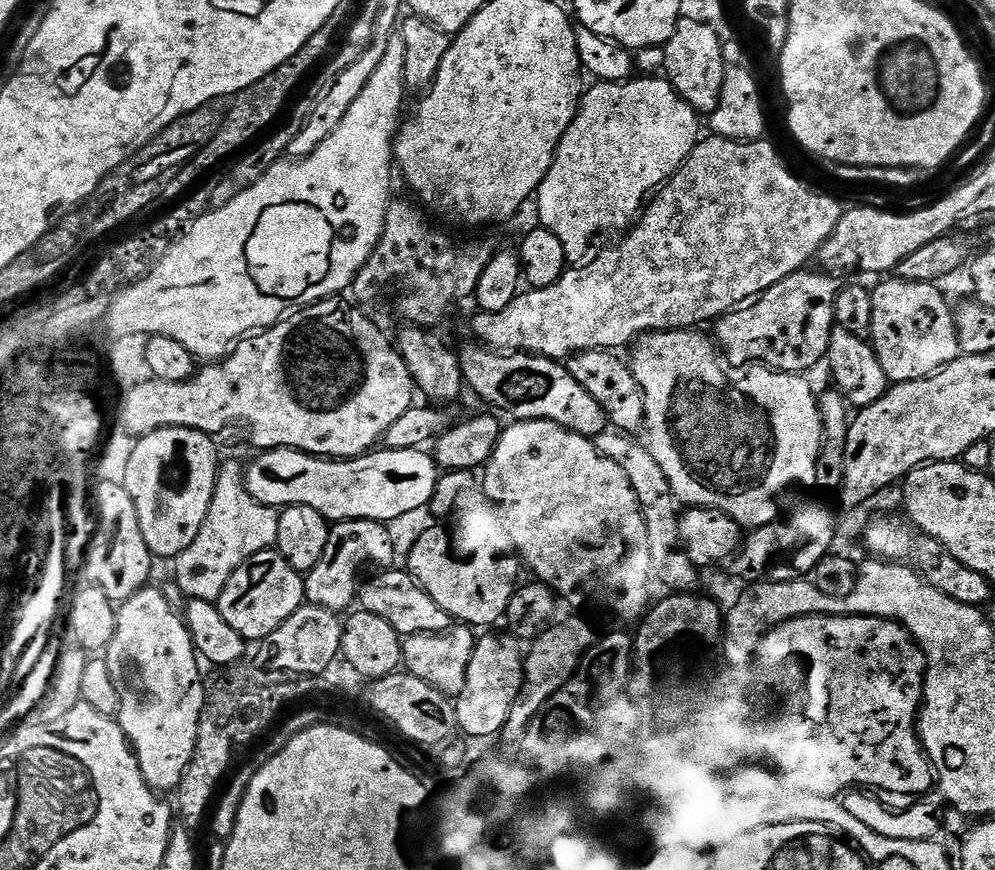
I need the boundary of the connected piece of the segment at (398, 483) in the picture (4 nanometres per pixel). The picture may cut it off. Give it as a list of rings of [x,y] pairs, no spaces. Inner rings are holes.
[[[269,448],[261,451],[260,456],[251,465],[247,465],[244,485],[250,494],[266,506],[277,510],[289,504],[301,504],[318,510],[330,522],[341,520],[400,520],[411,512],[427,509],[434,494],[438,475],[438,465],[427,451],[411,448],[410,450],[373,450],[363,456],[351,458],[317,458],[309,452],[299,452],[297,448]]]

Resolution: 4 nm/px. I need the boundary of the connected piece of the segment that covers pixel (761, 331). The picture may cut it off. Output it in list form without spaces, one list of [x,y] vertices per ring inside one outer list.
[[[801,270],[782,278],[770,290],[766,290],[761,296],[757,296],[747,306],[732,309],[725,316],[715,321],[716,336],[715,343],[719,351],[726,357],[727,363],[752,364],[765,368],[774,368],[778,372],[795,372],[797,374],[808,374],[808,371],[816,363],[823,361],[828,354],[830,346],[830,334],[836,327],[834,318],[834,302],[838,298],[842,284],[835,275],[824,270]]]

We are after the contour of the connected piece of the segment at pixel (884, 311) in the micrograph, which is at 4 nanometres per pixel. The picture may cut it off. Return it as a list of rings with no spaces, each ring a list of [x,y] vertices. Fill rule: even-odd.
[[[884,278],[877,288],[871,289],[874,302],[874,322],[870,343],[878,354],[878,362],[882,362],[882,370],[888,375],[892,384],[901,384],[911,380],[921,380],[932,376],[950,362],[954,362],[962,354],[958,334],[956,333],[956,317],[953,309],[948,308],[944,296],[936,284],[919,284],[906,282],[899,278]]]

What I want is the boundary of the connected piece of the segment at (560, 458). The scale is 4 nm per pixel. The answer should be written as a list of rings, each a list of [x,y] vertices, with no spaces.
[[[518,420],[509,423],[509,428],[499,433],[496,445],[490,454],[487,464],[482,469],[482,483],[485,501],[495,508],[498,518],[502,518],[502,526],[506,526],[506,534],[510,534],[510,542],[514,542],[516,551],[523,563],[533,572],[539,583],[547,584],[557,597],[568,604],[584,604],[593,600],[596,604],[612,604],[612,608],[624,620],[639,621],[649,607],[648,580],[652,576],[650,562],[650,542],[646,542],[646,522],[640,509],[638,498],[630,486],[630,478],[622,474],[622,466],[618,466],[610,458],[606,458],[596,449],[589,437],[579,436],[576,432],[566,430],[549,420]]]

